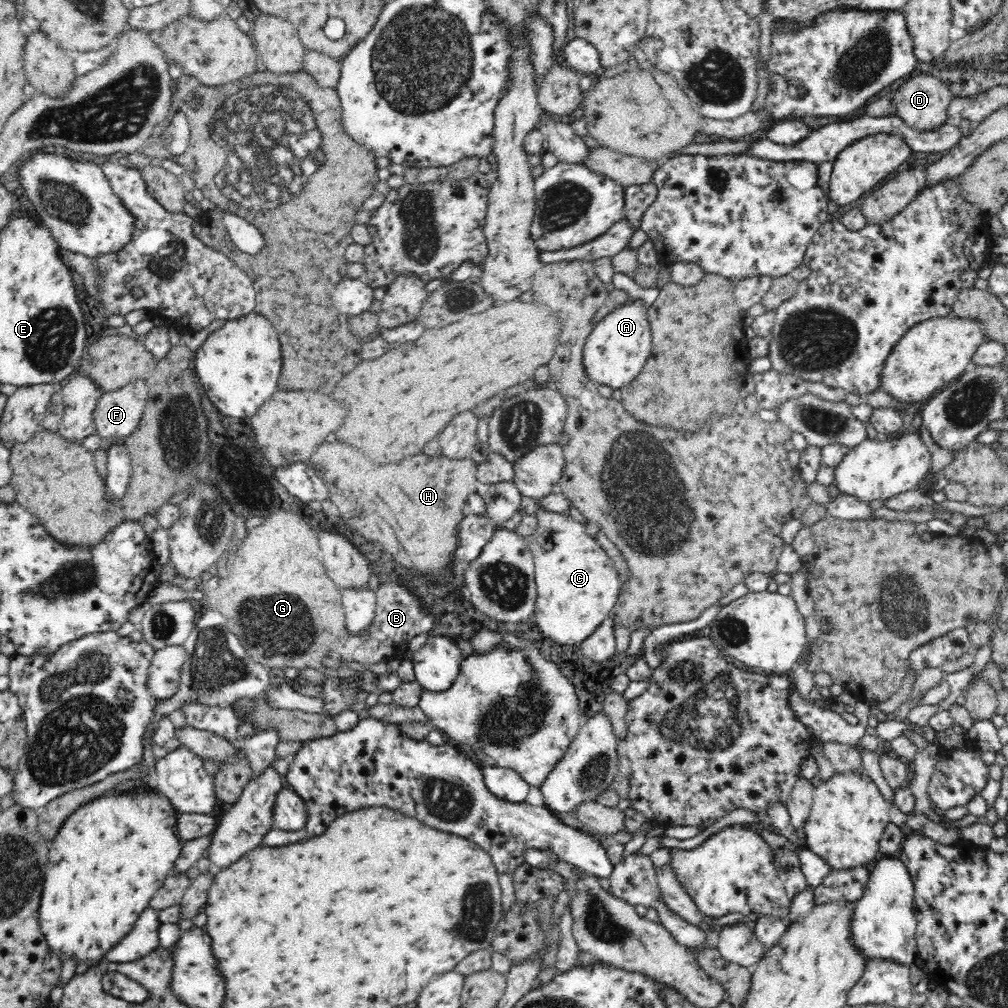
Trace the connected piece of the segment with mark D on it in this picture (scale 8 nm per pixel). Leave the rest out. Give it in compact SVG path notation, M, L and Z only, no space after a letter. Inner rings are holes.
M921 74L900 86L895 96L897 115L906 126L932 132L948 122L951 93L937 74Z

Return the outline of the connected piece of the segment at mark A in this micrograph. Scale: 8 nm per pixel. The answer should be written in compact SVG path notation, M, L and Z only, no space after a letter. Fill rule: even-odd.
M632 299L595 323L584 344L583 361L588 377L596 384L621 389L642 372L651 354L652 329L648 321L648 307L642 299Z

